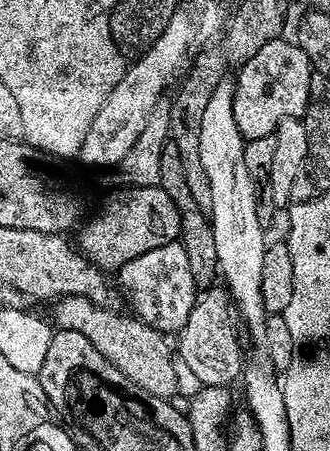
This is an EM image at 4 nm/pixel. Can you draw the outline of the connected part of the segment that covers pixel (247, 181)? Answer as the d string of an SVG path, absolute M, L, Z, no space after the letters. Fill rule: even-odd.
M224 78L219 81L207 107L203 113L202 124L199 127L199 157L202 168L206 170L207 196L211 198L209 215L212 219L214 230L214 257L217 258L221 272L227 282L226 287L230 297L239 301L240 319L244 327L251 324L251 320L267 320L269 315L264 306L263 278L264 254L267 252L268 243L265 242L266 231L257 219L258 189L248 167L245 165L244 146L246 139L240 134L235 120L235 83L232 79Z

